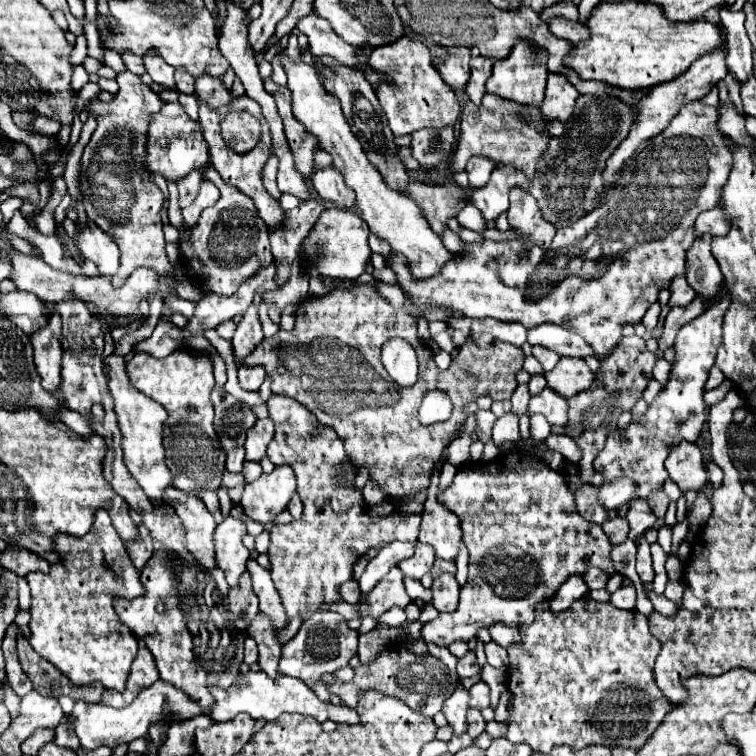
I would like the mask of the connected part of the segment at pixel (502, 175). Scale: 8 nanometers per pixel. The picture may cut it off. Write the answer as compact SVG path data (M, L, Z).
M499 165L493 169L485 187L471 191L471 203L483 213L487 221L491 221L509 209L509 191L511 187L507 187L507 165Z

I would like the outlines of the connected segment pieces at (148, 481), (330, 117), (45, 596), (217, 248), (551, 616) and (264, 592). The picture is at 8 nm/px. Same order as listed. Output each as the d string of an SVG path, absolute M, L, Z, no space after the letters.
M107 355L105 365L109 367L109 391L115 403L115 413L121 429L121 449L123 449L123 463L127 471L133 475L133 479L139 483L139 487L145 491L145 495L153 495L155 501L161 501L163 491L171 485L173 475L165 465L165 449L163 449L163 423L167 419L165 409L145 397L141 391L135 391L131 387L129 377L125 373L125 357L121 355Z
M281 57L281 65L287 73L287 89L291 91L291 105L293 105L293 115L297 117L299 123L305 125L305 129L317 137L321 151L329 153L333 157L333 167L343 175L347 187L351 187L357 195L357 207L361 217L367 221L369 229L379 235L381 239L389 241L393 251L399 251L401 255L407 257L409 269L415 277L431 277L441 271L441 267L453 257L443 243L441 237L435 231L429 231L431 227L427 225L421 209L403 193L393 191L387 187L383 181L381 173L369 163L359 139L353 135L341 105L329 91L323 87L319 73L315 71L313 65L307 65L303 61L293 61L289 57Z
M97 511L93 527L81 539L57 535L53 539L61 563L51 565L49 573L29 573L31 587L31 645L61 669L71 683L103 683L107 689L123 691L129 667L137 655L137 639L121 625L113 609L115 597L137 597L145 589L133 567L123 539L117 535L107 511Z
M213 167L205 171L205 177L219 187L221 199L201 213L199 223L189 231L189 239L179 243L179 249L185 263L191 259L201 263L201 267L191 269L191 273L197 275L197 285L201 289L217 295L233 295L247 277L271 263L269 229L257 215L253 201L235 187L229 187Z
M553 597L545 599L545 603L537 603L537 611L535 611L535 621L531 625L521 625L519 633L521 633L521 641L515 645L507 647L507 655L509 655L509 667L507 667L507 689L513 697L513 711L511 711L511 719L509 719L509 731L507 731L507 739L511 743L527 743L533 751L541 751L541 753L549 753L553 747L557 745L569 745L573 751L585 749L589 745L605 745L605 747L633 747L639 749L643 747L643 743L647 741L649 735L653 735L653 731L661 725L663 717L675 707L673 703L669 703L661 691L657 689L655 681L653 681L653 665L655 659L659 655L661 643L649 633L649 625L647 625L647 617L641 615L639 611L625 611L625 609L617 609L611 603L597 603L591 599L581 599L575 601L567 611L561 613L551 613L549 609L549 601Z
M253 559L247 561L247 569L251 571L253 589L259 597L259 611L269 615L273 627L277 627L277 629L287 627L289 619L285 619L285 609L283 609L281 597L273 585L273 581L271 581L271 573L263 571L263 567L259 567L257 561L253 561Z

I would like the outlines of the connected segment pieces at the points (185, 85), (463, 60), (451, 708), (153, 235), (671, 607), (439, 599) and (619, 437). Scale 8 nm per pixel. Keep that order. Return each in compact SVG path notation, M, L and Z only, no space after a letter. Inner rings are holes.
M177 67L175 69L175 81L177 81L177 91L193 95L193 91L195 91L193 83L195 83L195 79L185 71L185 67Z
M437 47L433 65L449 87L463 89L469 81L469 59L467 47Z
M457 685L455 693L445 701L443 705L443 715L447 719L447 723L453 727L453 733L455 735L463 735L467 733L467 727L465 727L465 713L469 709L469 691L463 689L461 685Z
M129 71L117 75L117 83L119 91L113 101L104 102L94 98L84 106L88 114L97 115L97 129L81 159L81 175L93 175L93 171L101 171L103 187L109 187L113 179L121 179L121 187L125 187L125 191L121 191L121 195L125 195L125 199L121 199L121 207L97 207L97 203L85 203L87 217L95 221L107 235L111 235L121 249L121 267L115 277L111 277L113 287L121 287L137 267L173 271L173 265L165 255L163 223L159 215L163 193L149 181L149 171L143 167L149 115L157 113L163 101Z
M651 595L651 603L653 603L655 611L665 615L665 617L673 617L677 613L677 605L673 601L669 601L667 597L663 597L663 595Z
M443 573L443 575L435 577L433 585L431 585L431 595L433 595L431 605L437 611L455 611L457 599L459 599L459 583L457 583L455 575Z
M729 295L721 297L719 301L711 303L707 311L703 311L699 317L695 317L693 321L681 327L681 331L677 333L675 345L673 345L675 361L671 363L669 381L663 385L661 393L647 407L647 411L637 419L637 423L623 431L615 429L615 433L611 435L613 443L607 441L605 449L595 457L593 467L597 473L601 473L605 479L621 477L615 481L603 481L603 485L599 487L597 501L607 511L617 509L617 515L625 517L631 507L631 501L627 499L635 497L635 483L637 483L637 499L647 499L651 491L663 489L663 483L669 477L663 465L667 447L671 447L673 443L681 443L681 441L689 441L689 443L697 441L707 421L707 405L703 401L705 381L709 377L709 369L715 363L717 347L721 345L721 325L723 325L721 321L729 307L729 299L731 299Z

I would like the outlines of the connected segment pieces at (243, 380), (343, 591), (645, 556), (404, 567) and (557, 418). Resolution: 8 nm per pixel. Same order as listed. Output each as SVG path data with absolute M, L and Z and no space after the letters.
M239 367L239 383L245 391L257 391L265 381L265 371L261 367Z
M352 579L340 587L340 594L343 600L349 604L356 604L360 599L360 589L358 581Z
M639 541L639 551L637 551L637 573L641 577L643 583L653 583L655 571L651 565L651 553L649 553L649 543L647 541Z
M417 543L417 549L415 549L415 555L411 559L405 559L399 563L399 569L403 571L405 577L413 577L413 579L421 579L425 573L431 571L433 567L433 561L435 561L435 555L433 555L433 547L427 547L427 545L421 545Z
M549 387L531 397L527 415L535 413L541 413L551 425L567 425L567 401L561 395L553 393Z

